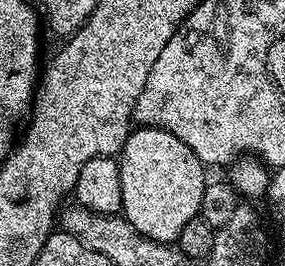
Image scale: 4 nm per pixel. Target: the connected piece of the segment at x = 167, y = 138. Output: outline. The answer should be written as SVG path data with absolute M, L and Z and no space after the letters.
M134 127L119 153L123 202L121 212L139 234L155 242L173 244L187 222L198 219L203 190L207 183L206 165L175 134L158 128Z

